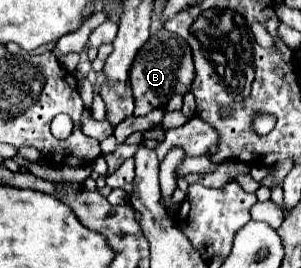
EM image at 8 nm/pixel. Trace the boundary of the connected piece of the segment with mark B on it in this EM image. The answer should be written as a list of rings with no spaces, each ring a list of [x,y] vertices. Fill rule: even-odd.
[[[159,29],[149,37],[149,41],[139,49],[131,69],[129,85],[135,97],[135,115],[147,115],[159,105],[165,105],[165,99],[175,93],[187,93],[189,83],[193,81],[193,59],[189,45],[175,33]]]

